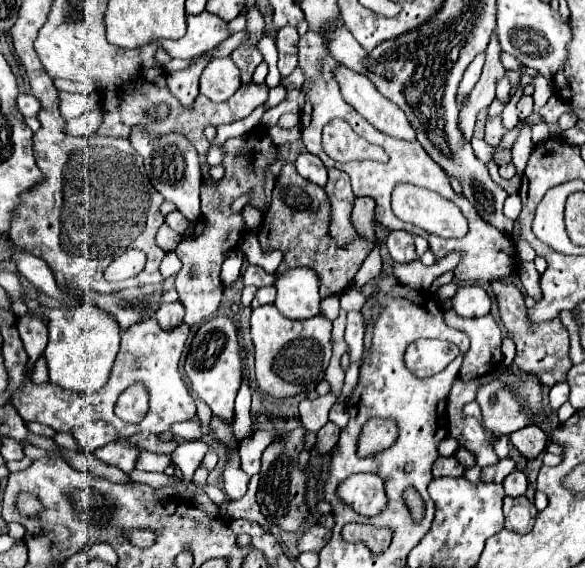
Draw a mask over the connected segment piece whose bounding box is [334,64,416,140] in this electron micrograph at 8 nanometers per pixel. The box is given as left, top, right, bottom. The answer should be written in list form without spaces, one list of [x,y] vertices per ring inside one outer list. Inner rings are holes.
[[[340,64],[334,68],[334,76],[336,76],[336,82],[340,84],[340,92],[344,100],[354,110],[358,110],[358,114],[362,114],[372,126],[400,140],[416,138],[408,118],[404,118],[404,112],[392,102],[388,102],[376,90],[376,86],[372,86],[372,82],[364,78],[364,74],[356,74],[348,66]]]

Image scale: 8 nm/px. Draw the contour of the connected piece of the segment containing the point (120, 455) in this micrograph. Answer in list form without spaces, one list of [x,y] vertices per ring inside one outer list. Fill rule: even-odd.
[[[112,442],[112,444],[106,444],[96,450],[98,460],[102,460],[104,464],[110,464],[110,466],[118,466],[122,472],[134,470],[136,456],[138,456],[136,448],[126,442]]]

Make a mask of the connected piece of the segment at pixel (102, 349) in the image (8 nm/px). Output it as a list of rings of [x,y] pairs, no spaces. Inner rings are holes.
[[[26,300],[32,314],[40,314],[48,326],[48,346],[44,358],[48,362],[50,380],[66,390],[96,392],[110,374],[112,362],[120,348],[120,326],[112,314],[94,304],[82,304],[76,308],[48,308],[36,300]]]

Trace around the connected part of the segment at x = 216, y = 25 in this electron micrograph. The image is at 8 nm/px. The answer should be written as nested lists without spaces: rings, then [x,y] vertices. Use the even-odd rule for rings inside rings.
[[[202,12],[188,16],[188,30],[180,40],[160,40],[160,44],[172,58],[190,60],[208,50],[214,50],[226,38],[230,38],[228,24],[214,14]]]

